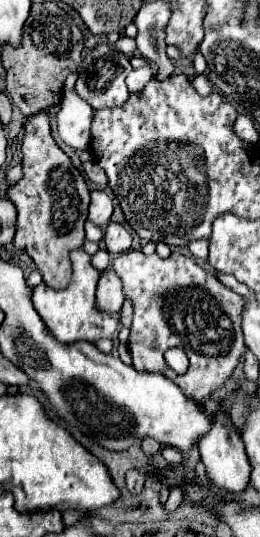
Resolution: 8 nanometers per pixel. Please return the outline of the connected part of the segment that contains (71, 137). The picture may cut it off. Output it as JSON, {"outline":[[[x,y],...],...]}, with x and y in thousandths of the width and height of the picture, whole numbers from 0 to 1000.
{"outline":[[[242,168],[235,205],[219,212],[219,242],[235,261],[281,279],[342,279],[350,276],[350,197],[304,182],[288,171]]]}

